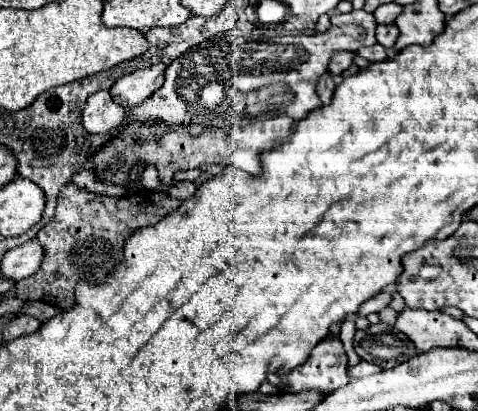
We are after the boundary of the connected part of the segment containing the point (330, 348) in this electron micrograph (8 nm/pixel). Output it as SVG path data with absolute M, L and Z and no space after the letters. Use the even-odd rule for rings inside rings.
M338 337L322 339L310 353L308 361L288 373L278 373L290 391L320 389L334 391L348 383L346 351Z

